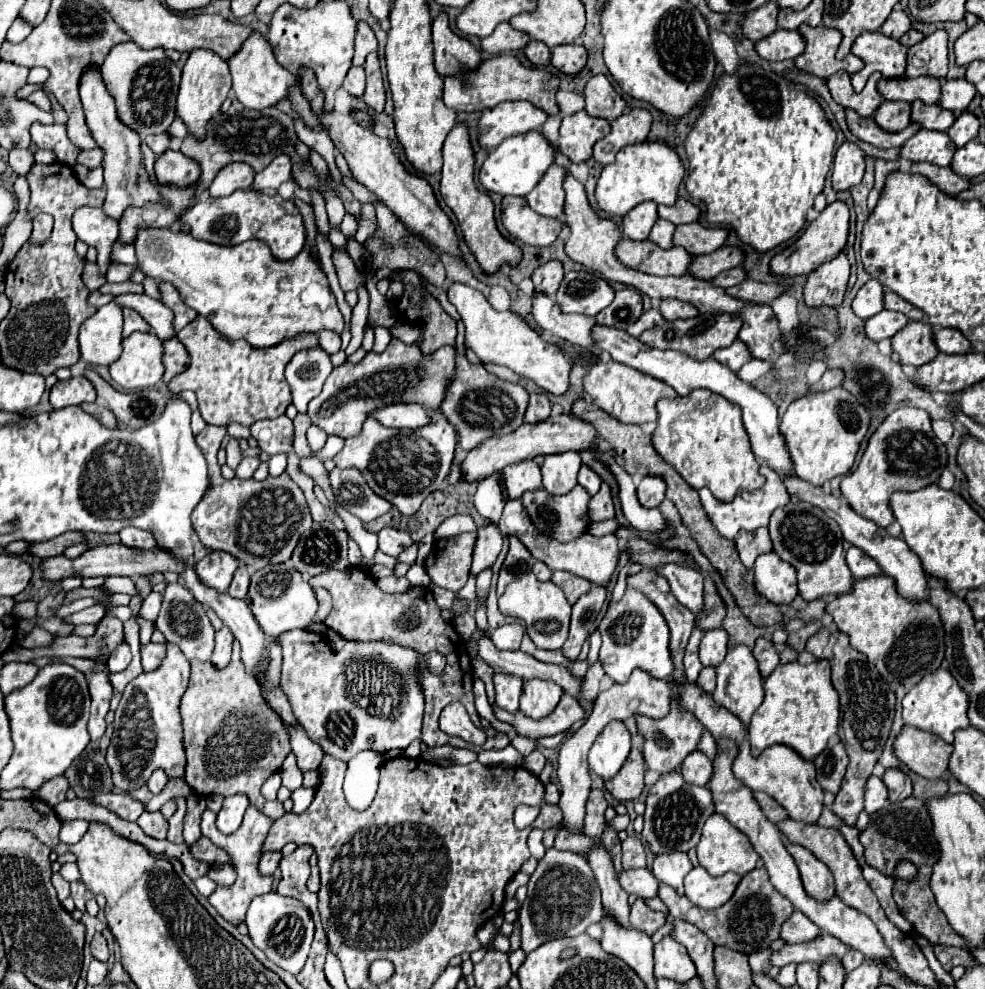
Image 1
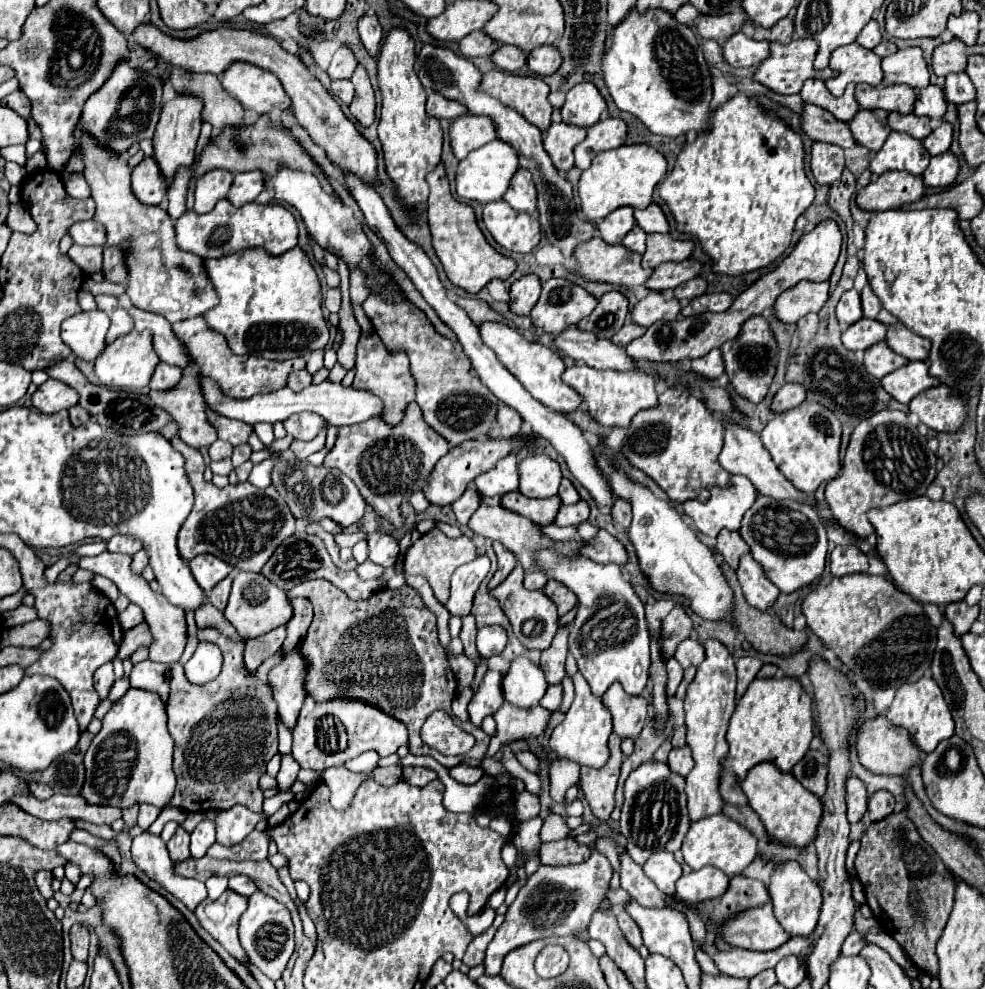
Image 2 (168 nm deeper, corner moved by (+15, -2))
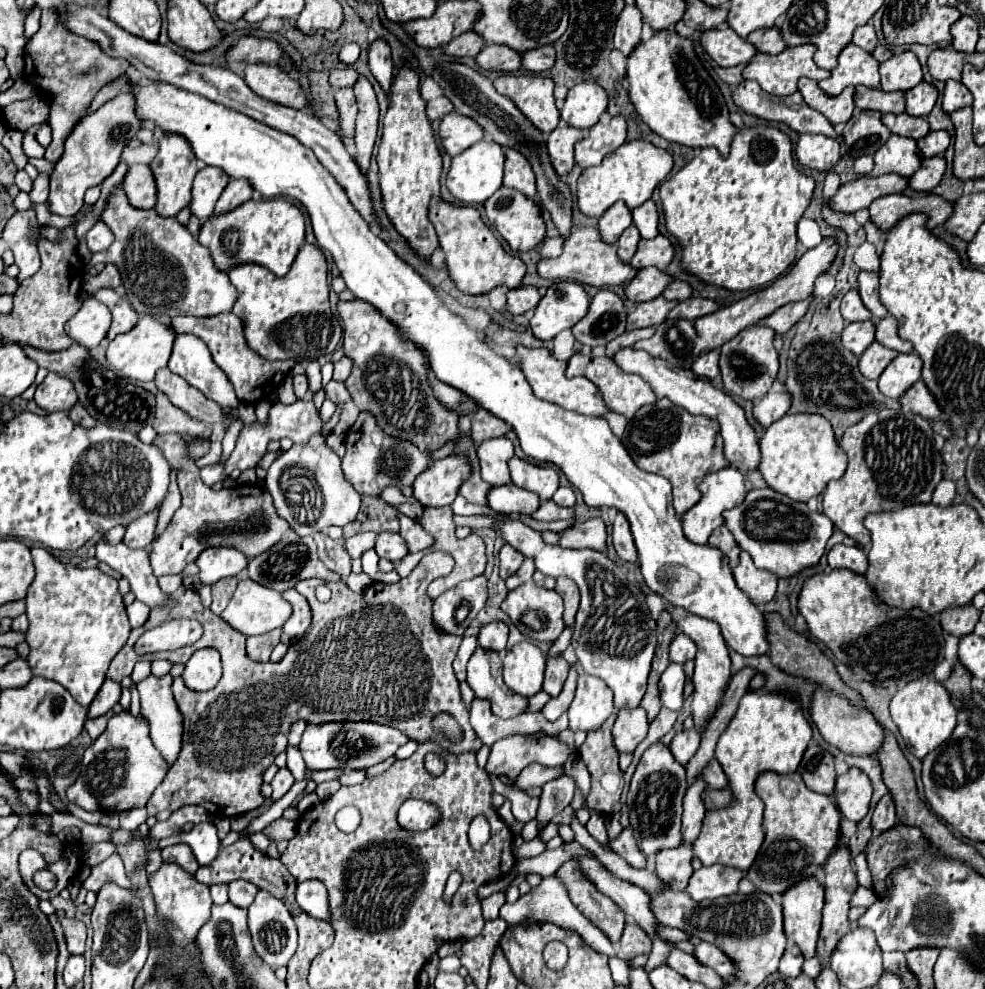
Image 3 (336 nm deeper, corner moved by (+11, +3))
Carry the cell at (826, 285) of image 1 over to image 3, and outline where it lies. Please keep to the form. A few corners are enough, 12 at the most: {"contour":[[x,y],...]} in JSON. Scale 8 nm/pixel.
{"contour":[[812,299],[788,303],[766,321],[776,333],[786,333],[806,315]]}

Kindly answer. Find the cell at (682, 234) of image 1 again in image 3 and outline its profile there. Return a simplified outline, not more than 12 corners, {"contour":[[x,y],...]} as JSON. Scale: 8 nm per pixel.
{"contour":[[668,237],[642,239],[630,265],[666,269],[676,255]]}

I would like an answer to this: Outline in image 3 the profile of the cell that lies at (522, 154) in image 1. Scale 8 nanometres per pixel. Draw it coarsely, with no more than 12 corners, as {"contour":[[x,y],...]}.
{"contour":[[478,141],[452,159],[448,191],[484,203],[502,187],[504,149]]}

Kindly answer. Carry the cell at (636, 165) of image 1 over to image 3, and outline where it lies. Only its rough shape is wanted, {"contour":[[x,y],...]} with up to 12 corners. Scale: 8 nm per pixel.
{"contour":[[626,141],[578,179],[578,207],[600,217],[616,201],[652,197],[672,155]]}

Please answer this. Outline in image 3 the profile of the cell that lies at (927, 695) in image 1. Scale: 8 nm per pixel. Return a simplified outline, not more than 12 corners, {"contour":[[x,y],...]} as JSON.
{"contour":[[932,673],[904,685],[890,713],[920,759],[958,719]]}

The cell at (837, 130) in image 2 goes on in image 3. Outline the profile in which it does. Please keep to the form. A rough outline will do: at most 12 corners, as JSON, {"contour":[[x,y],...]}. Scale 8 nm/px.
{"contour":[[744,81],[734,101],[746,113],[796,133],[838,139],[834,125],[796,91],[764,93]]}

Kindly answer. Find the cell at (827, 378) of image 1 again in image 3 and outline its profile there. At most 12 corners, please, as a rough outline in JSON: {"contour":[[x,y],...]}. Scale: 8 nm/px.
{"contour":[[766,393],[754,405],[754,417],[770,427],[788,413],[792,395]]}

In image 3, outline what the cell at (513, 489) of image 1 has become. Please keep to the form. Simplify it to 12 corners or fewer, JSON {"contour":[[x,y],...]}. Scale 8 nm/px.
{"contour":[[488,439],[478,447],[482,479],[490,485],[510,481],[508,461],[514,443]]}

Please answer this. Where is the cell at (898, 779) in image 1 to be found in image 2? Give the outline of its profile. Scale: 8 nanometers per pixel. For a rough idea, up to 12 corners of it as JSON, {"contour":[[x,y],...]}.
{"contour":[[876,792],[868,802],[870,820],[876,822],[894,812],[894,796]]}

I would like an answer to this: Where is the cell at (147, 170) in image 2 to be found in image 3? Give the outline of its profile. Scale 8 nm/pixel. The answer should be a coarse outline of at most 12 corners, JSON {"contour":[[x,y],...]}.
{"contour":[[132,165],[124,179],[130,205],[152,209],[156,181],[148,165]]}

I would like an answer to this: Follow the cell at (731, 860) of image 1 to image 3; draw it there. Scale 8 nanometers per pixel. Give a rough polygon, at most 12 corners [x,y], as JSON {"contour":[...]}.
{"contour":[[748,691],[716,745],[734,803],[706,811],[702,865],[750,869],[762,771],[794,773],[812,727],[796,695]]}

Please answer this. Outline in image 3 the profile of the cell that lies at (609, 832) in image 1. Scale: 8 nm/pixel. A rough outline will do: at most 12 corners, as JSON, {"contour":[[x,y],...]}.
{"contour":[[566,861],[556,877],[570,901],[602,929],[620,941],[626,915],[600,893],[580,869]]}

